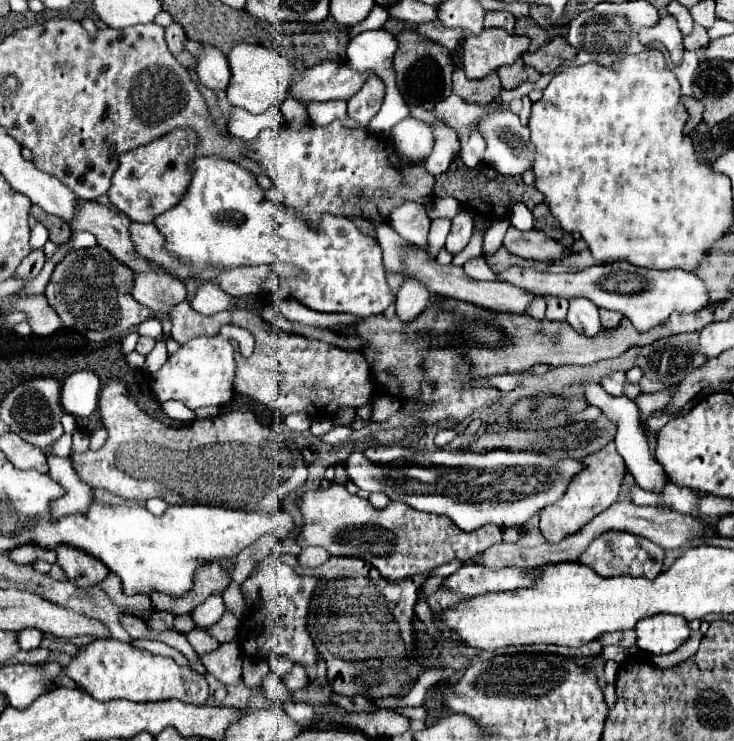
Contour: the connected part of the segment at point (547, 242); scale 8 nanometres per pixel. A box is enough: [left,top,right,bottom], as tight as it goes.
[504,226,570,260]

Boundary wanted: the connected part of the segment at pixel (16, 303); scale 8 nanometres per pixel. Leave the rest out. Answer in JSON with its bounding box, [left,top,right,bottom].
[2,296,60,336]

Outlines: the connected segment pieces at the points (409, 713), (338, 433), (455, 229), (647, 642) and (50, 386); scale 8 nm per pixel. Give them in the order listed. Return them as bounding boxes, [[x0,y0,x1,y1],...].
[[394,706,426,720],[318,426,352,446],[444,210,474,254],[636,614,690,654],[2,378,64,452]]

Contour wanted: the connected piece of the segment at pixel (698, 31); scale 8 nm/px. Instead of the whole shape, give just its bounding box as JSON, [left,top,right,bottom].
[684,24,710,50]

